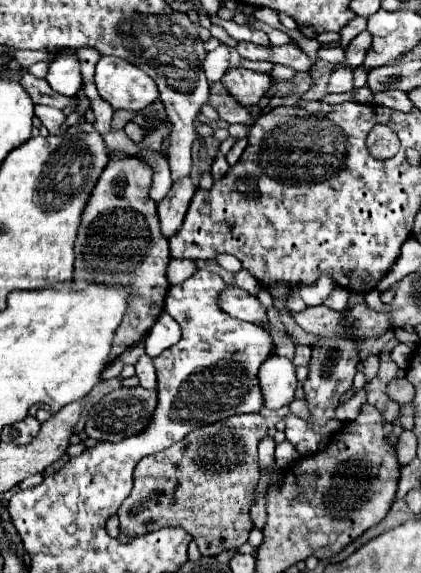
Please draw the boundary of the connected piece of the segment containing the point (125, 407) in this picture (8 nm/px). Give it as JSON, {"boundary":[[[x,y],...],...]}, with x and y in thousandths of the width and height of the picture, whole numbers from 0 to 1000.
{"boundary":[[[340,675],[273,679],[211,714],[202,735],[202,756],[230,770],[287,770],[349,745],[368,717],[368,707],[373,707],[373,679],[340,679]]]}

